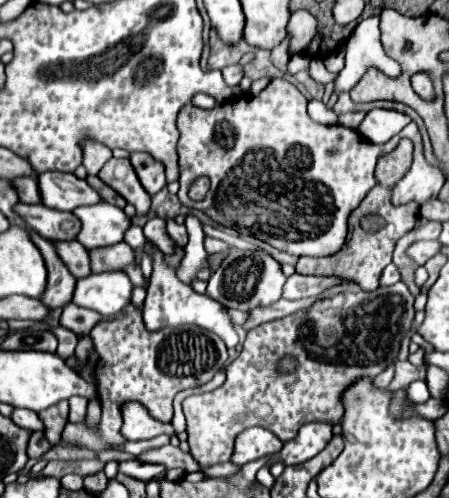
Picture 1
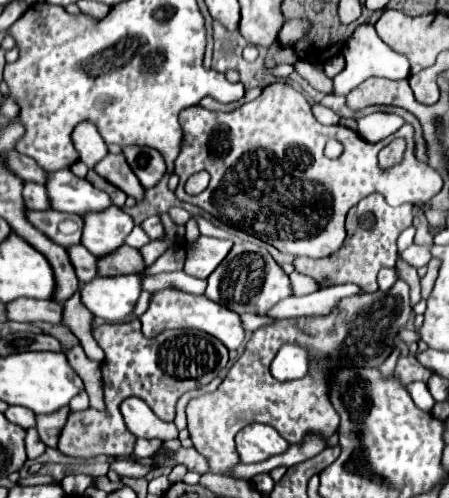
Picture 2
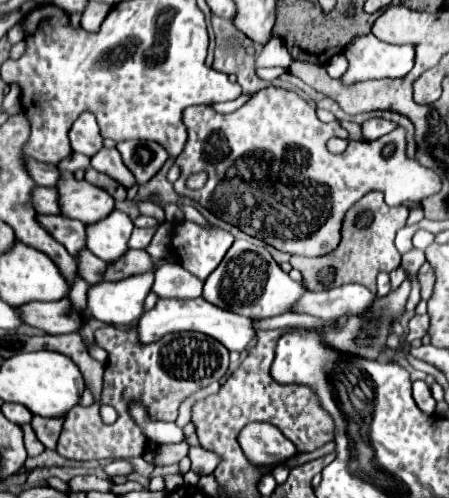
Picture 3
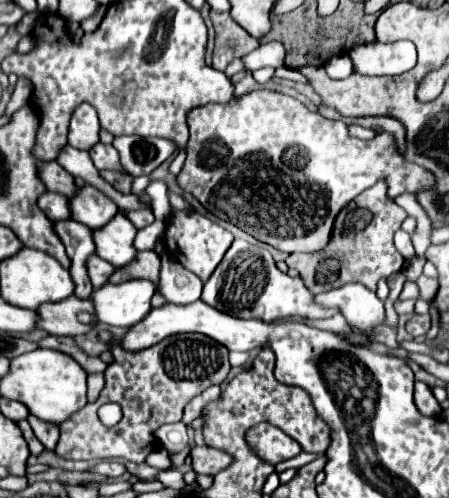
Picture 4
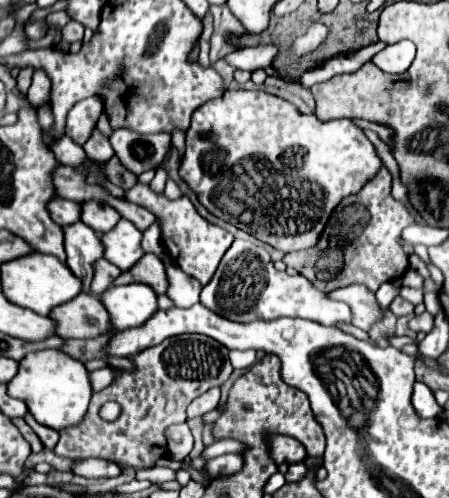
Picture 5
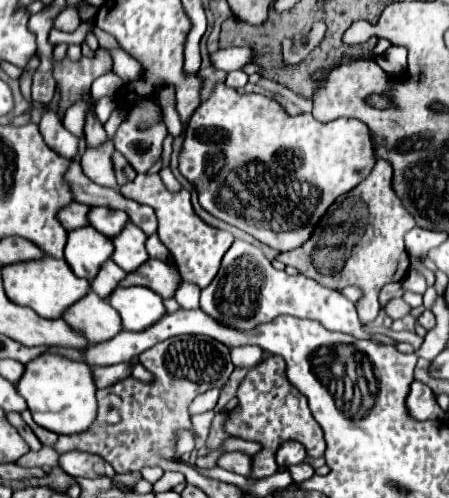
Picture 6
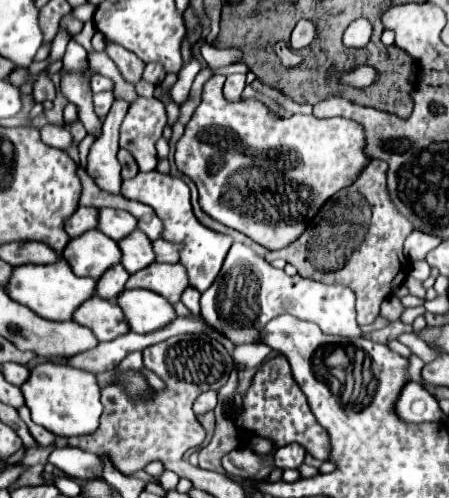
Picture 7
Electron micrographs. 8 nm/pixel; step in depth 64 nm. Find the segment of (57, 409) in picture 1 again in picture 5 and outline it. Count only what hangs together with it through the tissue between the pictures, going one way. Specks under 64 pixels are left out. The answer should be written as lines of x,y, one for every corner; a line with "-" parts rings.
26,414
24,420
26,420
28,426
36,432
36,436
42,440
42,444
44,444
46,448
52,450
52,448
56,446
56,442
58,442
58,432
54,432
52,428
46,428
46,426
42,426
42,424
38,424
30,414

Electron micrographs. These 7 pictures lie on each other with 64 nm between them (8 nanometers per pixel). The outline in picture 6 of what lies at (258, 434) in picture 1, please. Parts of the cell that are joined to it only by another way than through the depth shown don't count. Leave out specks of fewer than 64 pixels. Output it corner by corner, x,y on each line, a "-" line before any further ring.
284,442
276,452
276,464
280,468
290,468
294,464
300,464
304,462
304,458
306,458
306,450
300,442

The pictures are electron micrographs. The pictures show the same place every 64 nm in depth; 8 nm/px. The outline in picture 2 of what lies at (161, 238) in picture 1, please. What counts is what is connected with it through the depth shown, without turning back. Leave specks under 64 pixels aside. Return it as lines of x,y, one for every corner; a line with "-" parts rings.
150,216
150,218
146,218
142,224
142,230
154,240
154,238
160,238
162,236
162,232
164,232
164,228
162,228
162,222
160,222
160,218
158,216

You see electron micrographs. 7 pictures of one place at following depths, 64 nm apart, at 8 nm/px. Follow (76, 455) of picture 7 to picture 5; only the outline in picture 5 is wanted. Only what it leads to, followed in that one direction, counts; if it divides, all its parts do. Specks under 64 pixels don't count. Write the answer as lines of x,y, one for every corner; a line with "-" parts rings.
84,458
84,460
72,460
72,472
84,478
110,478
118,476
120,468
108,460

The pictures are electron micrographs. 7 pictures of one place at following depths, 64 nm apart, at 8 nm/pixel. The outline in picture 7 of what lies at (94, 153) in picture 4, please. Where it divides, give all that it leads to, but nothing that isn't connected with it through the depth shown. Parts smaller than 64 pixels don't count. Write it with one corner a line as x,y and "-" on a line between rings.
76,40
68,42
66,54
62,58
62,82
60,82
60,90
62,94
78,106
78,118
82,120
82,124
86,126
88,132
100,136
100,128
102,122
96,116
94,108
92,108
92,90
90,90
90,76
88,72
88,52
82,48
82,44
78,44

